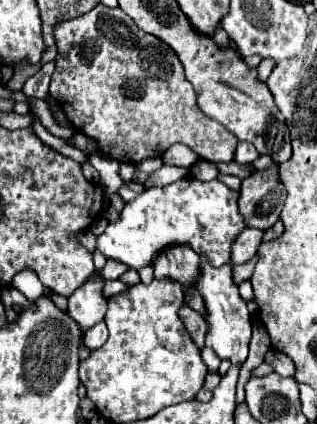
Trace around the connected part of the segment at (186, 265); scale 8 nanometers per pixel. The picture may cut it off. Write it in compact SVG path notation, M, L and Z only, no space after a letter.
M187 246L169 248L163 254L159 254L159 258L153 264L155 278L175 280L177 284L181 284L183 292L187 294L187 290L197 286L197 280L201 276L199 262L201 258Z

